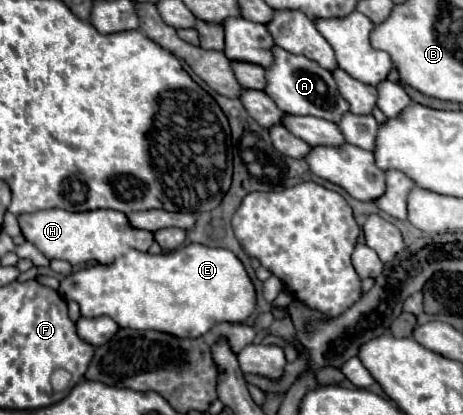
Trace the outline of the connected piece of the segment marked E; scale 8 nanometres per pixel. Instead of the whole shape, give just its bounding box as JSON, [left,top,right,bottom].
[59,245,257,339]

